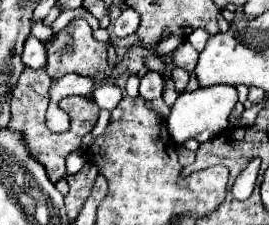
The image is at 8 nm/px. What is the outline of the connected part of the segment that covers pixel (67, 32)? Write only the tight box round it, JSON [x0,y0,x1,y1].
[47,20,117,80]

